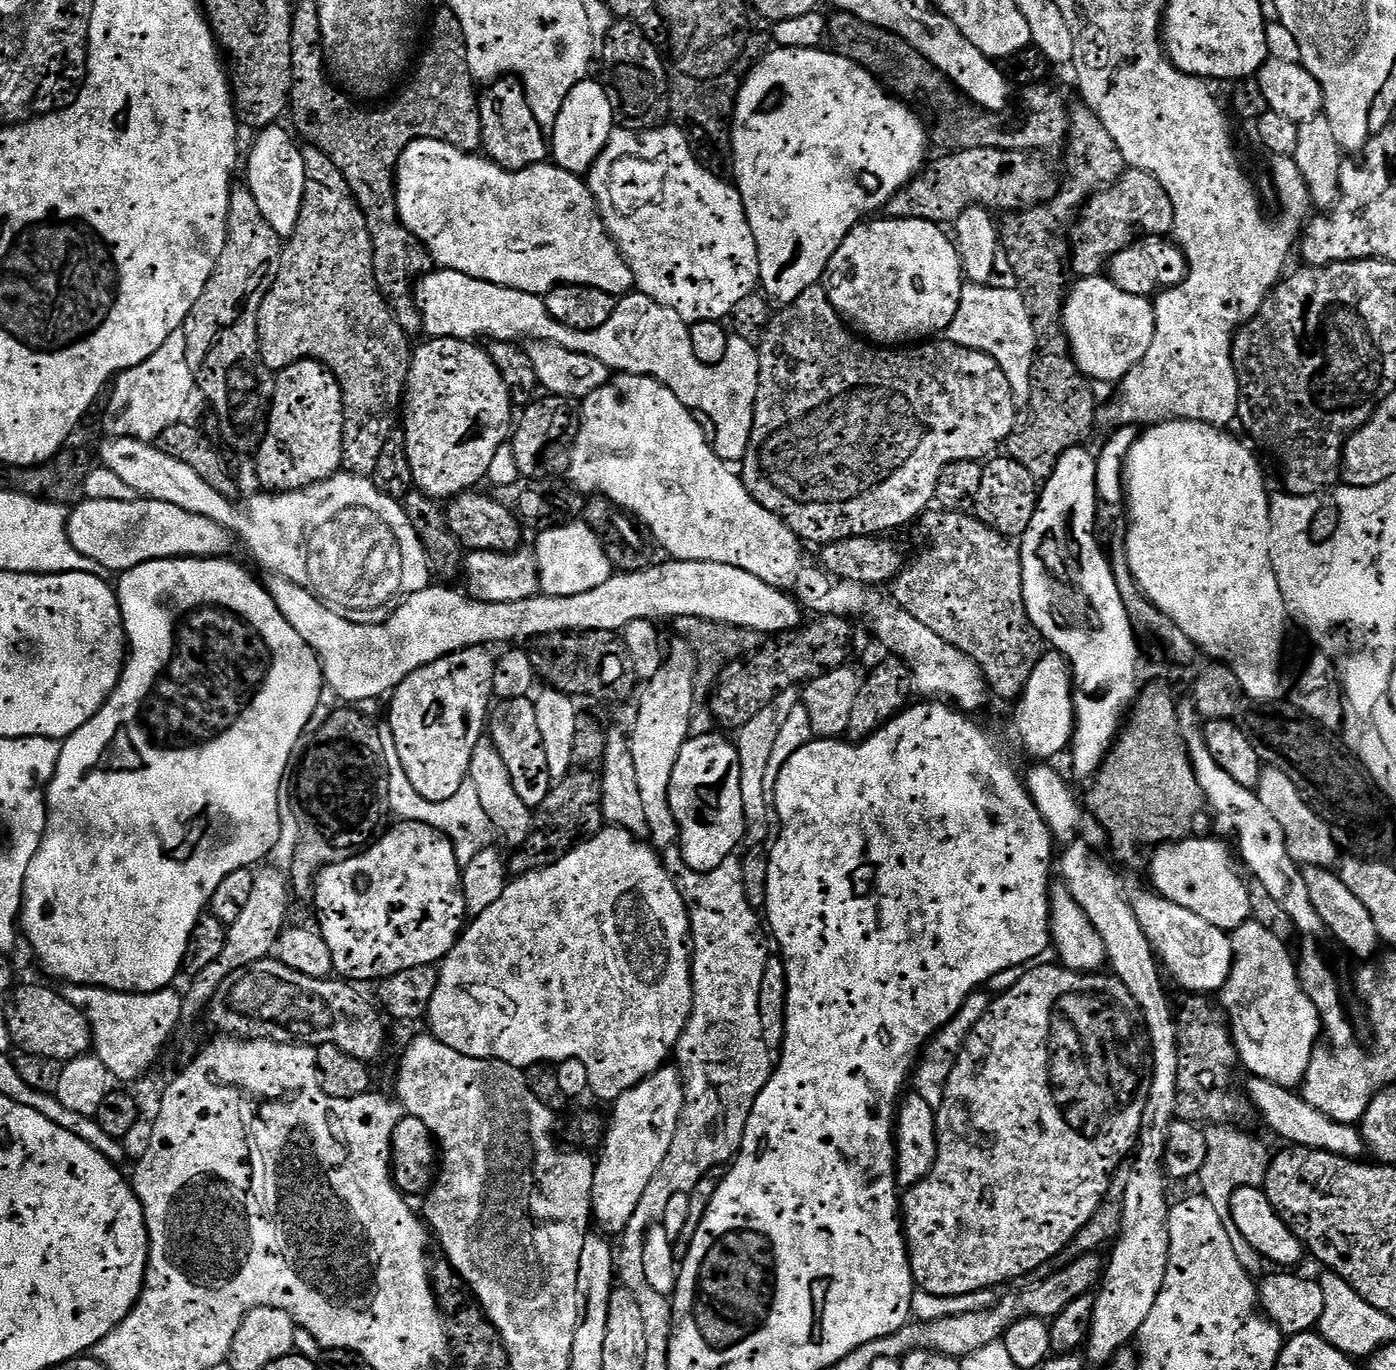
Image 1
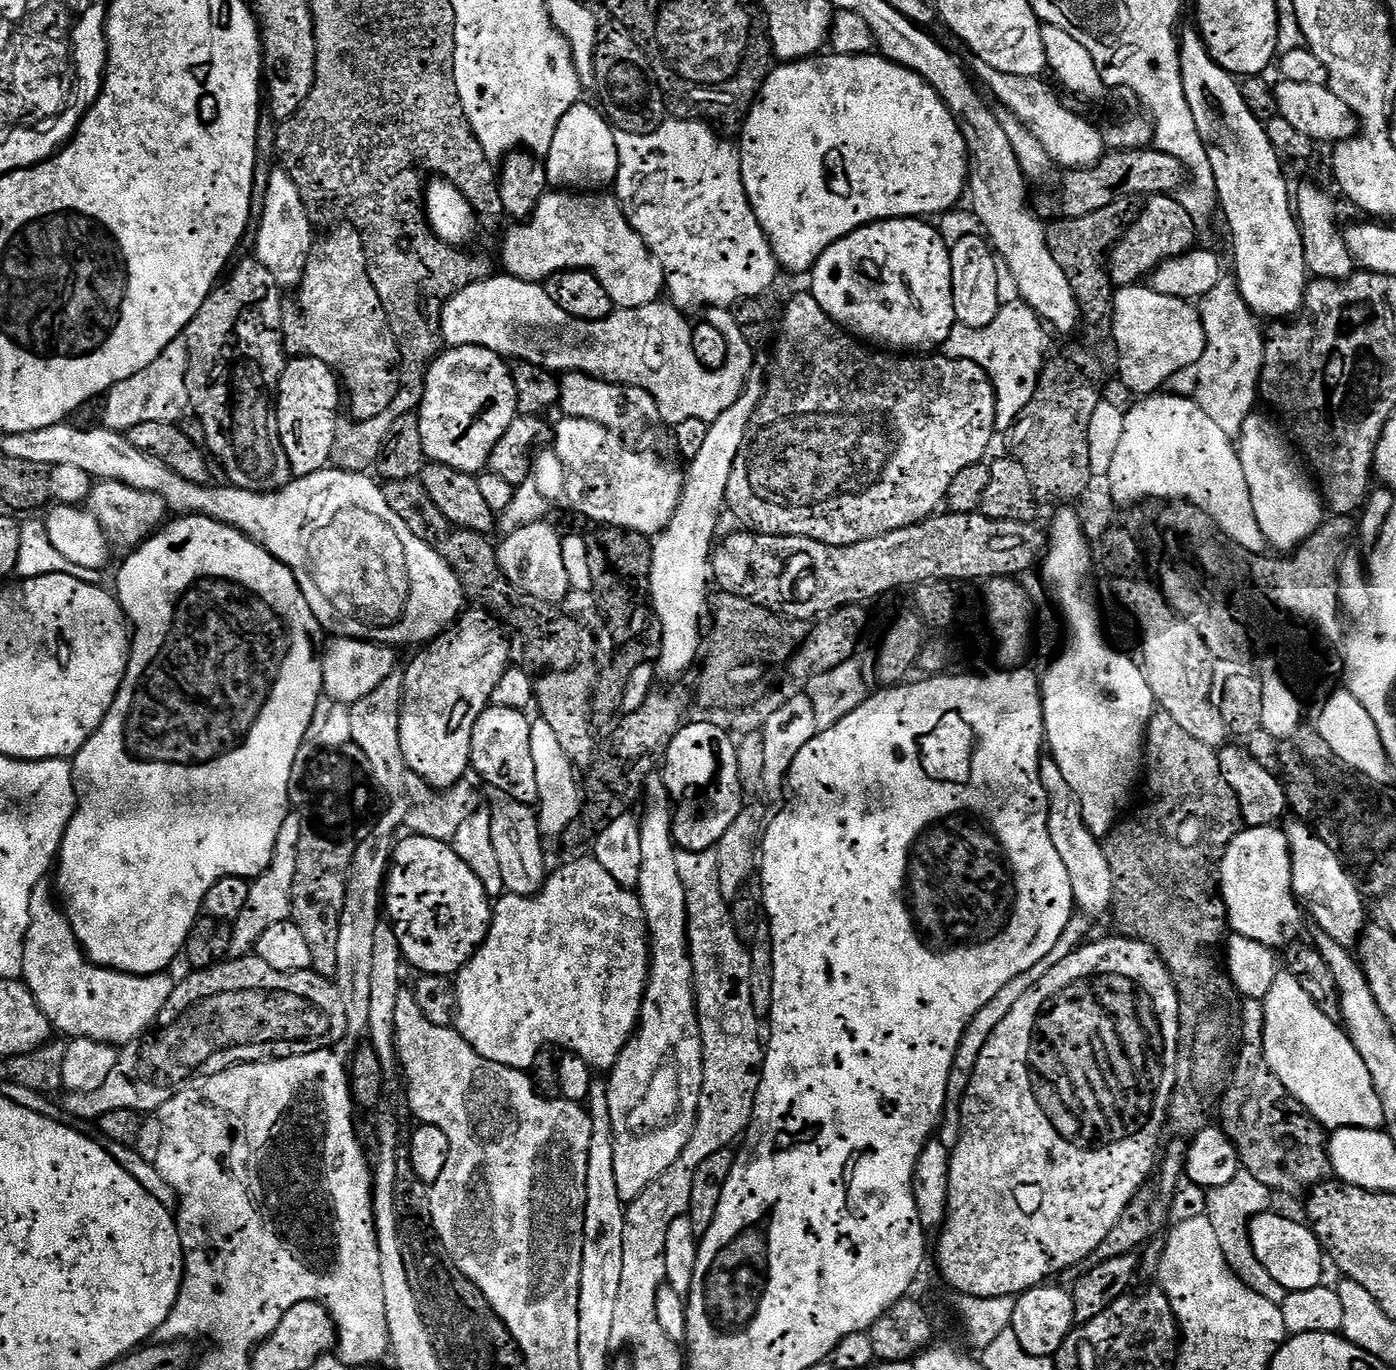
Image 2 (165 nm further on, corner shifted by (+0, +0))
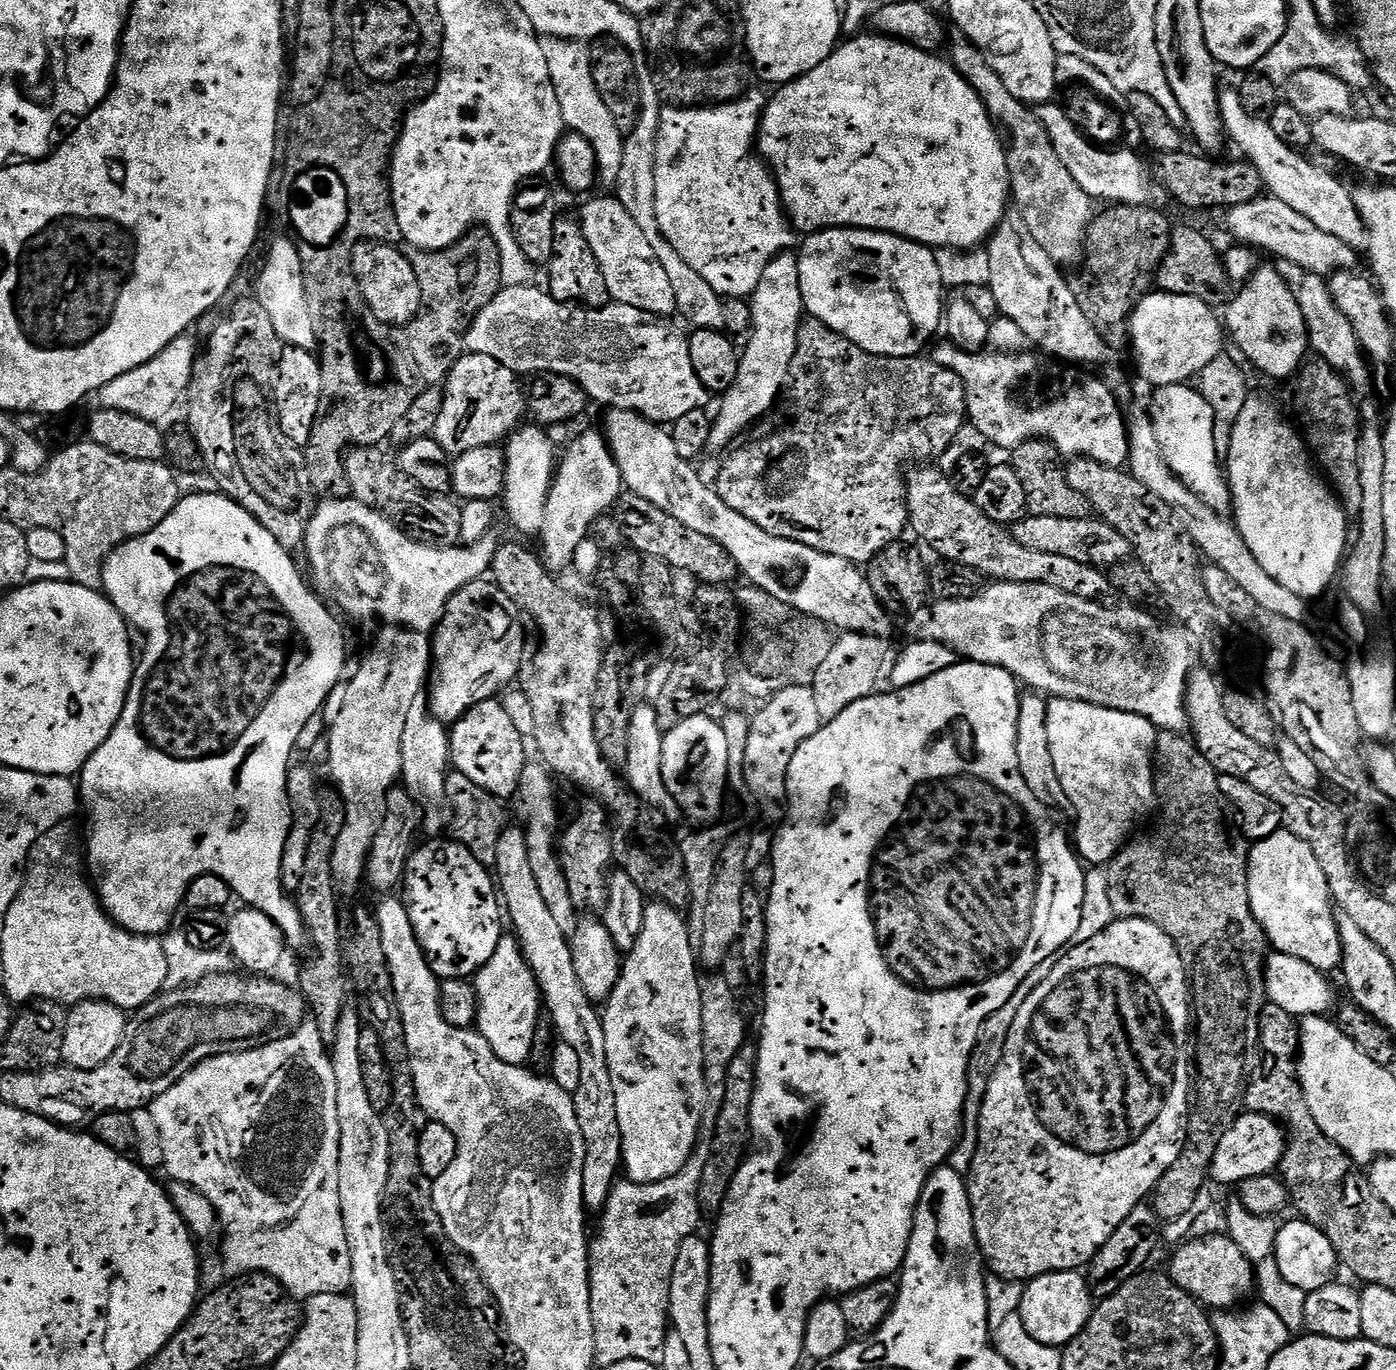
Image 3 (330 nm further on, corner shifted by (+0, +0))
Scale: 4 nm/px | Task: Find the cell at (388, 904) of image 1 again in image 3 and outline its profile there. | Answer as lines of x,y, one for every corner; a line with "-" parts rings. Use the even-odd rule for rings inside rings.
432,838
429,844
421,843
413,851
408,860
408,869
404,871
402,884
405,889
408,887
406,903
410,922
414,926
422,950
428,956
428,965
432,967
436,977
441,981
468,980
475,977
476,973
486,966
486,962
494,958
498,950
502,935
502,900
498,895
493,873
481,863
480,858
474,856
466,844
452,838
436,839
440,838

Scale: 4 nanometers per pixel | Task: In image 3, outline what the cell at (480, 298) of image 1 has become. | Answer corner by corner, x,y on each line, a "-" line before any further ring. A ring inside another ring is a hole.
517,284
515,286
501,287
499,294
480,311
478,315
472,319
472,324
468,328
468,333
464,335
464,347
468,352
477,352
478,354
486,354
490,358
494,358
498,362
502,362
510,371
517,374
535,374
537,372
553,372
554,374
562,374
569,376
572,380
577,380
588,393
589,401
600,404
608,404
609,409
626,408
631,412
641,412
648,420
654,420
658,424
665,426
671,425
678,418
690,414
690,410
698,410
699,408
707,409
710,393
706,386
702,386
702,382
698,378
698,374
694,374
694,362
690,362
690,346
688,345
688,336
676,324
671,324
671,319
656,316
653,312
643,312
634,306
626,306
625,304
617,304
609,302
604,308
581,308
570,304
563,304
553,298
552,293
543,287
529,286
526,284

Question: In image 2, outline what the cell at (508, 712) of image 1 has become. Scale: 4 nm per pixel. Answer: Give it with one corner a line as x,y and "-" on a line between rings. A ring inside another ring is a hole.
485,708
472,731
470,768
490,787
497,788
501,797
532,806
538,798
538,777
534,774
534,754
530,754
532,720
524,716
527,715
519,708

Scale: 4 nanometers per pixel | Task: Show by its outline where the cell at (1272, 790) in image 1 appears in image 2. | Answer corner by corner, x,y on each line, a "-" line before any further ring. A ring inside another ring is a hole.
1306,823
1287,825
1288,842
1292,846
1292,889
1302,901
1303,907
1316,919
1325,935
1336,944
1351,949
1360,939
1366,927
1364,920
1365,897
1361,885
1348,871
1347,864
1340,858
1339,851
1320,836
1315,836

